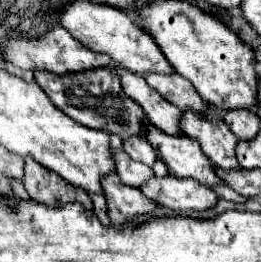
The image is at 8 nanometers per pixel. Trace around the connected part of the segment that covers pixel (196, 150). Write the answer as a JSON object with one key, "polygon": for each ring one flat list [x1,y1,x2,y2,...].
{"polygon":[[148,124,142,136,150,144,158,144,158,156,168,166,170,174,176,178,196,178,200,184,214,188,224,184,212,166,212,162,202,154,198,142,188,136,168,136,162,130]]}

